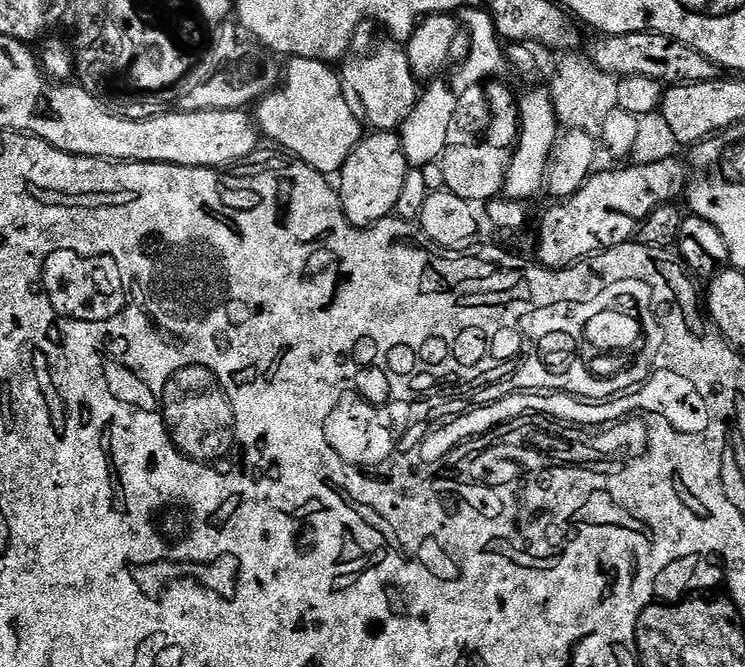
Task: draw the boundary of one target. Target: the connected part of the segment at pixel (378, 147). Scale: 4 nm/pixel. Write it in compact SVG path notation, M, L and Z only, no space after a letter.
M377 131L374 136L365 135L352 151L351 159L343 165L344 177L338 183L340 200L344 204L344 213L348 215L348 221L356 228L371 228L373 224L387 221L388 216L400 204L404 196L404 183L408 180L410 165L404 153L401 137L395 131Z

